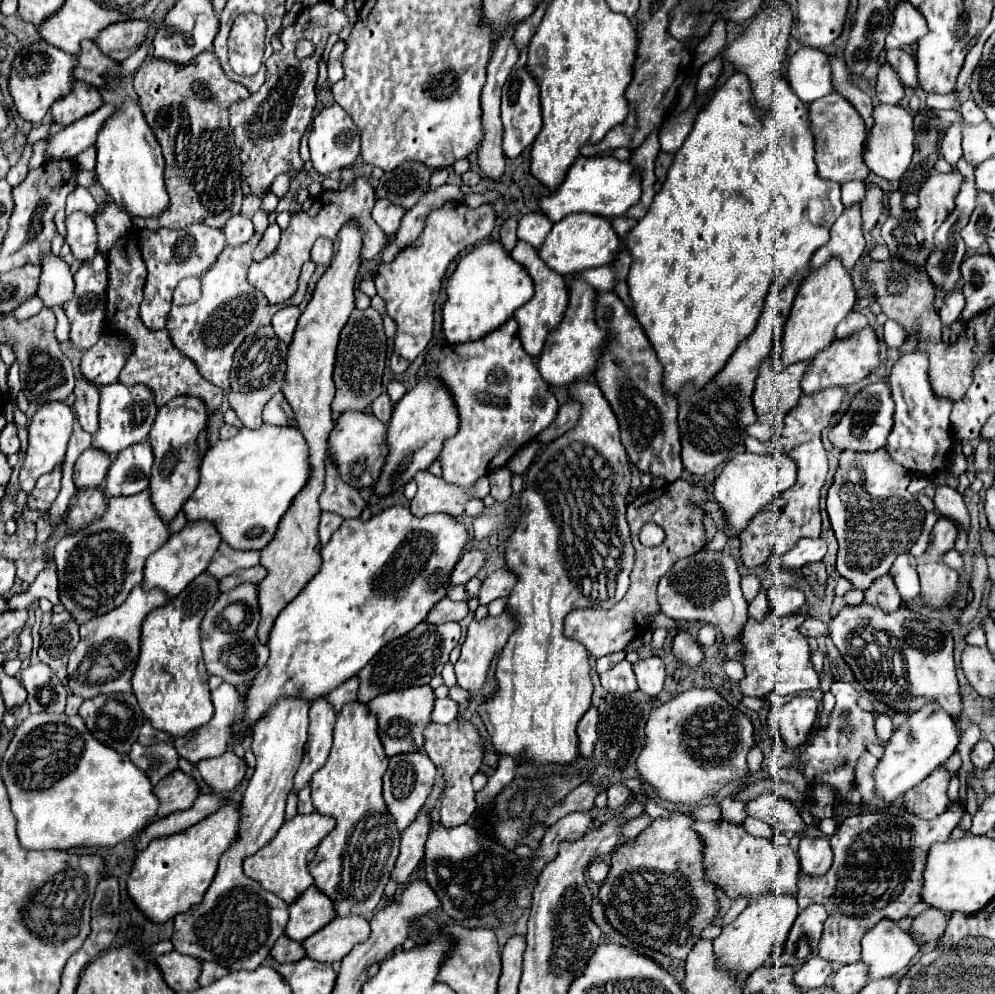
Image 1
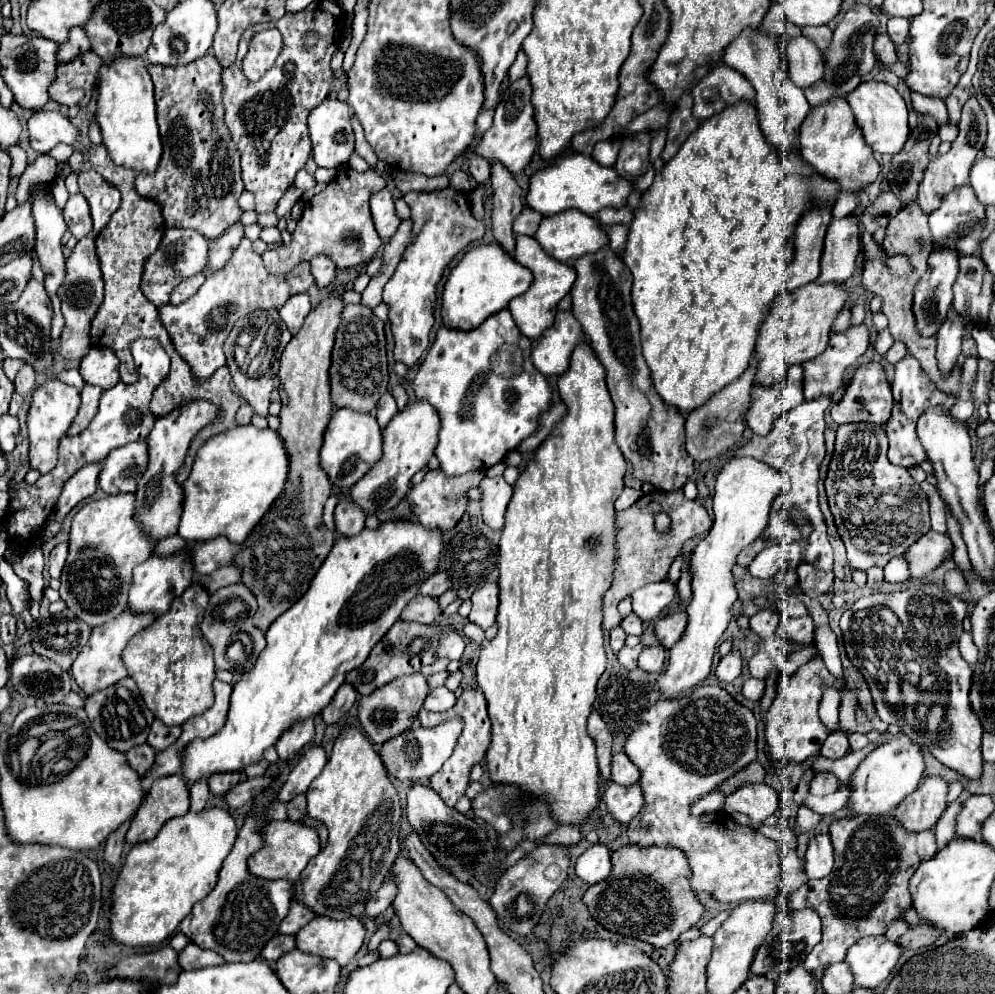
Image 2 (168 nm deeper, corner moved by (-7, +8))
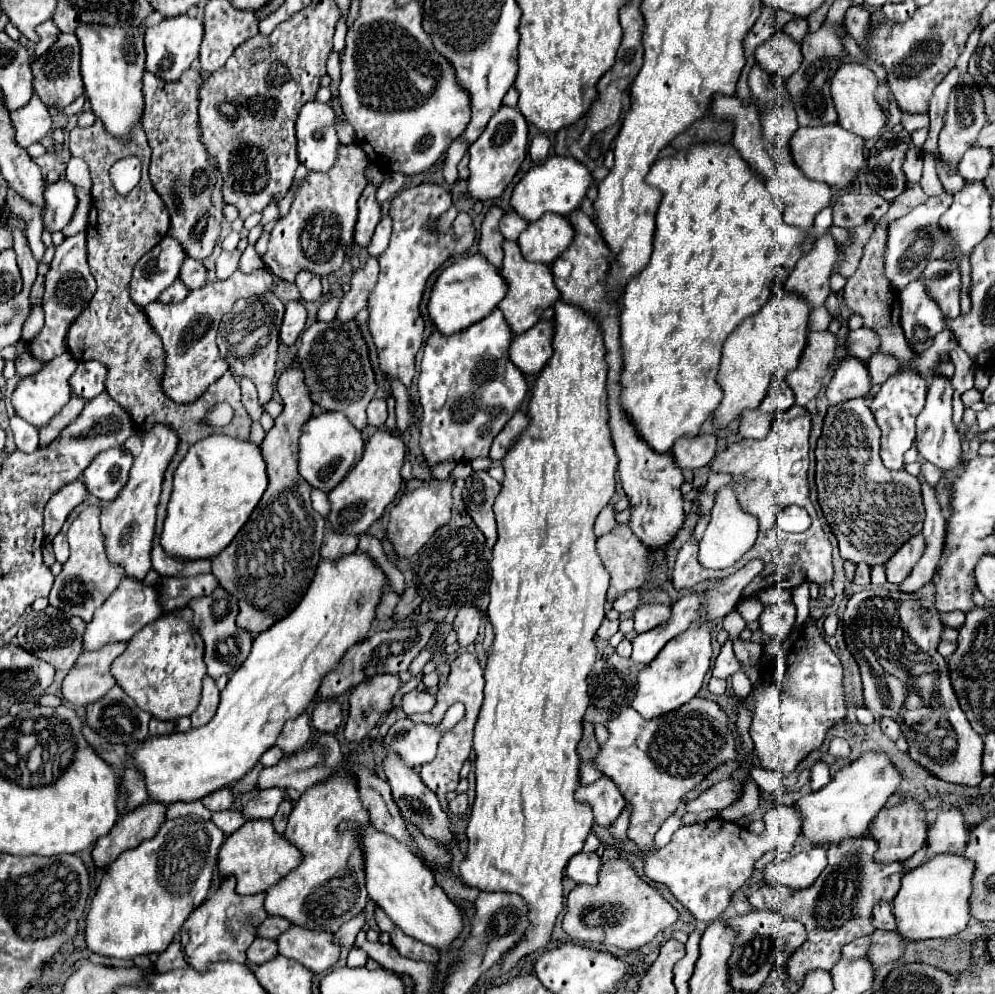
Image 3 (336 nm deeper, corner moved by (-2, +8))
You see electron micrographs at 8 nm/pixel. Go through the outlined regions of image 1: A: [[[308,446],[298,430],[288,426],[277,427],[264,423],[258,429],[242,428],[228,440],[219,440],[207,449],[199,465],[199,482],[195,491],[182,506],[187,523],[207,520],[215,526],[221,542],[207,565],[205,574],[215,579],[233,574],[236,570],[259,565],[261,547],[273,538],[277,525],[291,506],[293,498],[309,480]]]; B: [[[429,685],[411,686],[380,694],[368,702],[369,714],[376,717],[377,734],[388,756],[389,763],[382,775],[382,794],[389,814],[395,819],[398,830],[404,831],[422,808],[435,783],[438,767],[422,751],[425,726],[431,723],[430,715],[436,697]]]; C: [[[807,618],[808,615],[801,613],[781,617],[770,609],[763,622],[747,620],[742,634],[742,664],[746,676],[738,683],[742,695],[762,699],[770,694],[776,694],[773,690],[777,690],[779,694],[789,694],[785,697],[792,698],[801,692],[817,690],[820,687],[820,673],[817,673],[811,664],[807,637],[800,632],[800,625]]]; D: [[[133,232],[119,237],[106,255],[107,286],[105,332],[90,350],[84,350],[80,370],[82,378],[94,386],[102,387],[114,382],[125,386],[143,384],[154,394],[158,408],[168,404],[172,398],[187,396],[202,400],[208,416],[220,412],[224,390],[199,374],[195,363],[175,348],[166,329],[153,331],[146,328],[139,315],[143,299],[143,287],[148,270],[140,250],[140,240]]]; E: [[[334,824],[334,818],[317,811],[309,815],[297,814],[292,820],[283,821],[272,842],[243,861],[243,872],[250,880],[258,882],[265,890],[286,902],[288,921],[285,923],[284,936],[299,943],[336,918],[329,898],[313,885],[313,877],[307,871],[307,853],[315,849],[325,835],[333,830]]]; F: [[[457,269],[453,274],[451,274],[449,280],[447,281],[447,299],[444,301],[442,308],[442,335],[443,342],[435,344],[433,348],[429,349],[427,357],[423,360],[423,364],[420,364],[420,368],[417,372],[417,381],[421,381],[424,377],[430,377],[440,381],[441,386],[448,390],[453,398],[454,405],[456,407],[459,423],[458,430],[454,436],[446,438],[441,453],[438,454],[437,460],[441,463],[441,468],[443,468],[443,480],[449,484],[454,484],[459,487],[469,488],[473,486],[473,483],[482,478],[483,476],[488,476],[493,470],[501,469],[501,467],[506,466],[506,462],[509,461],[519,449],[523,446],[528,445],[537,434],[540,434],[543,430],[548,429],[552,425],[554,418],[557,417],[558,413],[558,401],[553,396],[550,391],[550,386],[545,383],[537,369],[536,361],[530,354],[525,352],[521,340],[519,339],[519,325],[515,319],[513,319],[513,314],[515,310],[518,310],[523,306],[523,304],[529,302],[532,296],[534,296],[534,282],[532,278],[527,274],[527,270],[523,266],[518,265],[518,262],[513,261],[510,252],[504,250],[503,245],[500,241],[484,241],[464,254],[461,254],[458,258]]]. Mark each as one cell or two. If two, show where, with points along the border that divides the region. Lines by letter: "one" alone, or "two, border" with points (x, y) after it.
A: two, border (221, 541), (225, 541), (235, 549), (254, 549), (259, 551)
B: two, border (421, 751), (414, 750), (396, 753), (388, 758)
C: one
D: two, border (105, 332), (125, 336), (130, 342), (129, 353), (124, 359), (117, 377), (118, 380)
E: two, border (312, 885), (309, 885), (288, 905)
F: two, border (511, 317), (477, 339), (462, 343), (444, 341)

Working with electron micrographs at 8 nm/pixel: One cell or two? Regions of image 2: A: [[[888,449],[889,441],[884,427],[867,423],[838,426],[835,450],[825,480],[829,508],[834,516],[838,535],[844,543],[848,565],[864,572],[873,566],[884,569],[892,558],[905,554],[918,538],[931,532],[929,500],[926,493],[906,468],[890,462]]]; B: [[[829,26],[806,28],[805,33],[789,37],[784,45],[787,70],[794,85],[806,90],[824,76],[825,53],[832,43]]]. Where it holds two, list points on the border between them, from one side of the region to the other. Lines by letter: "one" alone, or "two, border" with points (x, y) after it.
A: one
B: two, border (805, 33), (815, 44), (824, 53)

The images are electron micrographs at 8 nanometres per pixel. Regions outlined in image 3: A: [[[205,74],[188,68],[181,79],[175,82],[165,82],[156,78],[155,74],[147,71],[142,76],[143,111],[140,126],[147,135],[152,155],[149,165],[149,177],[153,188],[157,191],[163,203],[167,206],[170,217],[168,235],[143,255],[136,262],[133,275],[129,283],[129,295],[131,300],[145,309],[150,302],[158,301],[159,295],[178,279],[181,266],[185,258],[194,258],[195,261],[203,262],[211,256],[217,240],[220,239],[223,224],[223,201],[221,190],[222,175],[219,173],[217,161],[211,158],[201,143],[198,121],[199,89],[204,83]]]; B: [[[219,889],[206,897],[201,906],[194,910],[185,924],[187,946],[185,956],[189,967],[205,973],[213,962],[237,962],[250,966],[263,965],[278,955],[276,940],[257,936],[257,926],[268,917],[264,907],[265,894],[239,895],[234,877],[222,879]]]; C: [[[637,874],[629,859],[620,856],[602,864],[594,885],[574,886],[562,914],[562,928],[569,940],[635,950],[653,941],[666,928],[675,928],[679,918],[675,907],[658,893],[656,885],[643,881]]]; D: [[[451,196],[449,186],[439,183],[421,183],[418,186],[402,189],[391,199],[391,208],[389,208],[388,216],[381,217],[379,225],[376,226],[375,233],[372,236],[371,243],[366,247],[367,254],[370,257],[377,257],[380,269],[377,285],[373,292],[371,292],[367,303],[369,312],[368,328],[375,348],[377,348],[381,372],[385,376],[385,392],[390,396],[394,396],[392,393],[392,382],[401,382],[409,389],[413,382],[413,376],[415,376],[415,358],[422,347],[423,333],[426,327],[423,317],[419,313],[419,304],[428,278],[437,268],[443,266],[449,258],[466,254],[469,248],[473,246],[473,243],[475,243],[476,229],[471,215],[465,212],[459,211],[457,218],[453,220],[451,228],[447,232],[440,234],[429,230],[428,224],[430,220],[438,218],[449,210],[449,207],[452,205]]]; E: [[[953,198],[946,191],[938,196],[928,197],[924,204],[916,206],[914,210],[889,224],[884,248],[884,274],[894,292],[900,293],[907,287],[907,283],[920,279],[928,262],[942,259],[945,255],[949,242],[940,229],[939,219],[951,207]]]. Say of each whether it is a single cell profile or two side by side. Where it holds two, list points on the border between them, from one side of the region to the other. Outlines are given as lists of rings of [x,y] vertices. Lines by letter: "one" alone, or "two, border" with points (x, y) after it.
A: two, border (167, 235), (173, 237), (188, 256)
B: two, border (257, 936), (246, 948), (245, 959), (247, 963)
C: one
D: two, border (389, 215), (391, 221), (389, 240), (386, 248), (378, 257)
E: one

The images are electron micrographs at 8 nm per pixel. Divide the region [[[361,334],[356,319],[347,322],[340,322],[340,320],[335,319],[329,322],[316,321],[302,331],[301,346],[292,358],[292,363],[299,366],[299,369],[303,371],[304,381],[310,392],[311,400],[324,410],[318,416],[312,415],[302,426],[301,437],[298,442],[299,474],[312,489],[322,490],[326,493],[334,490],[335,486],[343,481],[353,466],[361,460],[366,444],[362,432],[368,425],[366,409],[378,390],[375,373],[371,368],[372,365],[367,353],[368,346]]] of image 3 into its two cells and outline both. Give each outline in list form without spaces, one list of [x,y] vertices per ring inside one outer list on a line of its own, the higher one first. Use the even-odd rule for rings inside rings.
[[[335,319],[329,322],[316,321],[302,331],[301,346],[292,358],[292,363],[303,371],[313,403],[324,411],[345,414],[359,432],[363,432],[368,425],[366,409],[378,390],[367,353],[368,346],[361,334],[356,319],[347,322]]]
[[[324,411],[318,416],[312,415],[307,422],[305,422],[301,429],[301,437],[299,438],[299,452],[298,452],[298,470],[302,478],[312,487],[312,489],[322,490],[329,493],[334,490],[339,482],[347,476],[353,466],[361,460],[366,441],[362,437],[362,432],[359,432],[347,416],[339,411]]]

